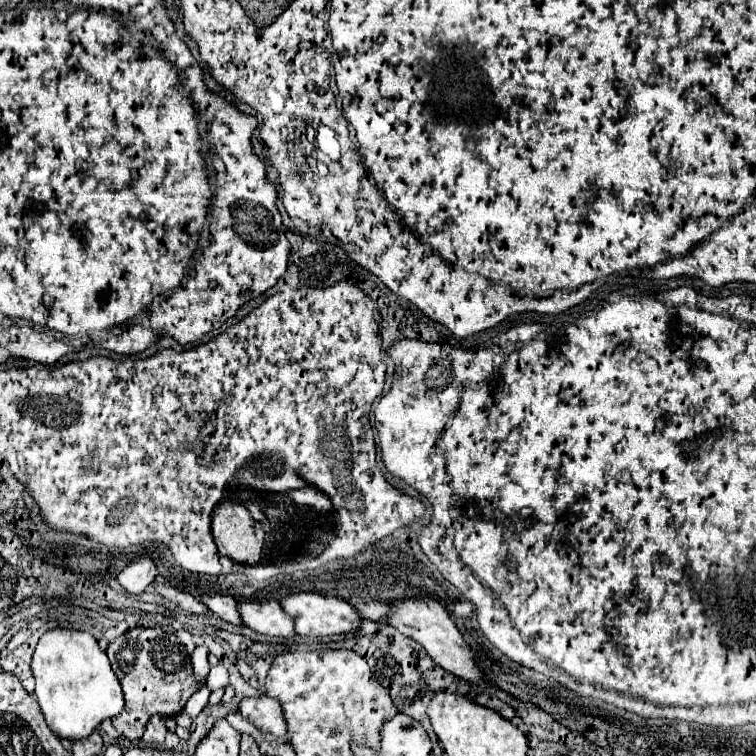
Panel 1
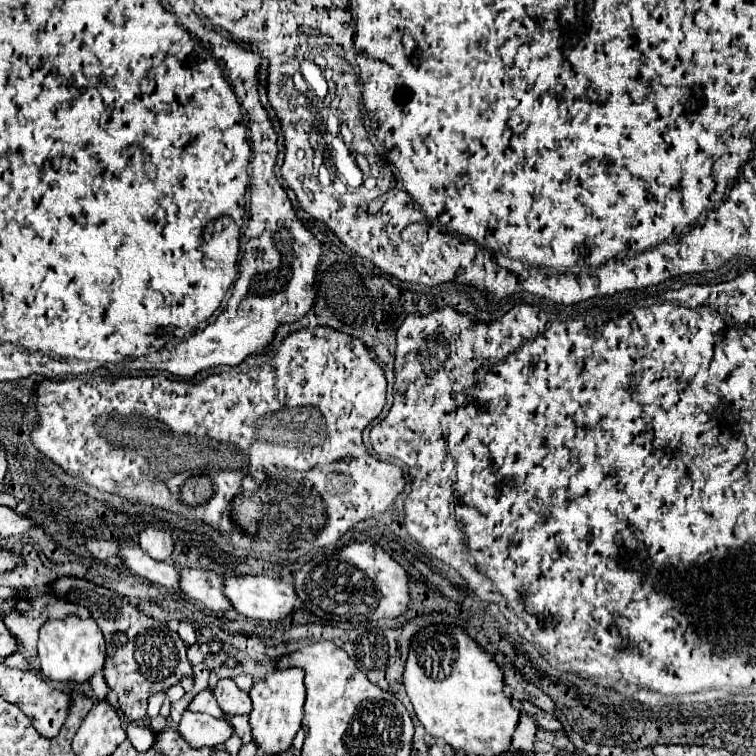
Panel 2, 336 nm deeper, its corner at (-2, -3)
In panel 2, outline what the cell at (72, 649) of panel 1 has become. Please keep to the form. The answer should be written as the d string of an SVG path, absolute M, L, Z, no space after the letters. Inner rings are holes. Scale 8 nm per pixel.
M67 615L63 619L47 619L39 629L37 639L39 671L43 677L59 683L85 683L105 665L105 639L93 619Z

